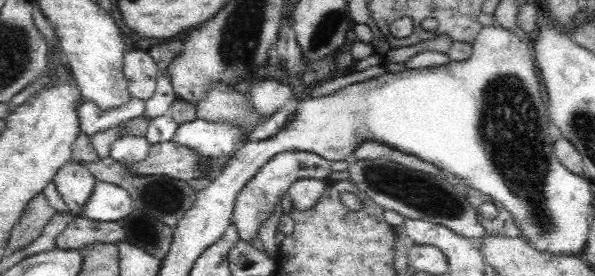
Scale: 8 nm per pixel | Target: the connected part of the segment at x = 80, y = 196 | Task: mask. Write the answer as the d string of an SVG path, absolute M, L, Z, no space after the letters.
M70 160L56 171L52 182L67 208L76 217L80 216L80 208L90 198L97 181L84 165Z

